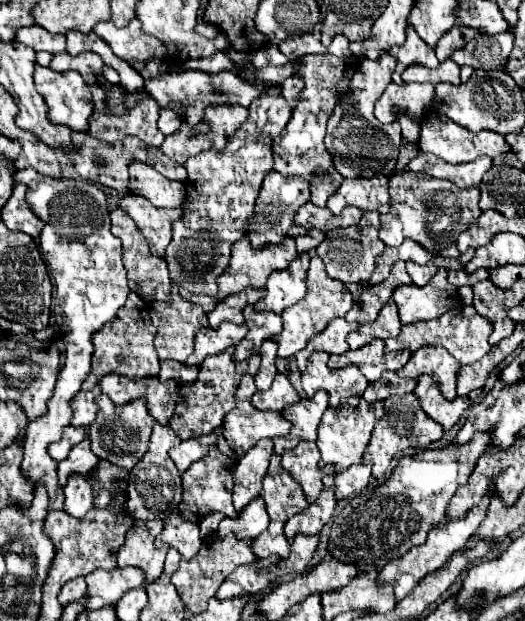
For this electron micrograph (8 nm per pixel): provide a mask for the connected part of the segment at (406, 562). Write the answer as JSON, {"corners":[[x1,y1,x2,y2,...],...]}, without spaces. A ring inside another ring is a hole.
{"corners":[[490,481,488,493,484,495,484,499,482,499,478,505,474,505,474,507,466,513,466,517,436,525,436,527,428,533,428,539,426,539,424,545,414,547,414,549,410,549,406,555,402,555,402,557,390,561,388,565,384,565,384,569,380,571,380,581,390,581,390,583,394,585,396,601,404,599,404,597,420,583,420,579,422,579,424,575,428,575,428,573,440,569,440,567,450,559,452,553,456,553,456,551,460,551,460,549,466,547,466,543,470,541,470,537,476,533,478,525,480,525,480,523,484,521,484,517,486,517,486,509,488,509,488,503,490,503,492,493,494,493,494,487,492,487,492,481]]}

